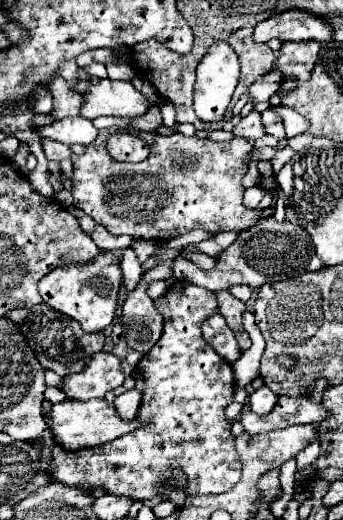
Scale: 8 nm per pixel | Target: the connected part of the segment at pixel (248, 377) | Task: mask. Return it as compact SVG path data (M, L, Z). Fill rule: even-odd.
M245 313L243 315L243 323L245 323L245 331L249 333L253 345L243 353L243 357L239 361L233 363L237 387L245 387L255 377L259 377L259 363L261 363L261 357L263 357L263 351L265 351L265 339L263 339L261 331L257 329L253 315Z

